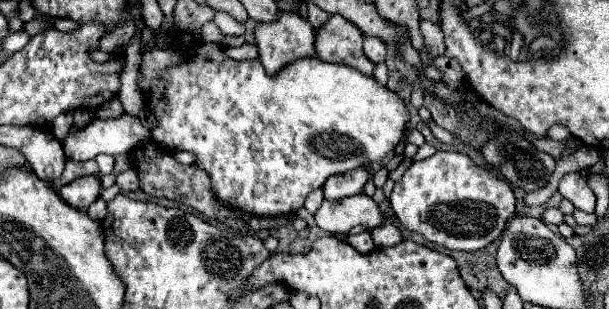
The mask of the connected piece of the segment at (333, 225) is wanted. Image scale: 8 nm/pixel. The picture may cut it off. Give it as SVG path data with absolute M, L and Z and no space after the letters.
M365 193L337 201L325 199L315 213L315 223L331 233L349 233L355 225L367 225L373 229L381 225L381 221L381 209Z

